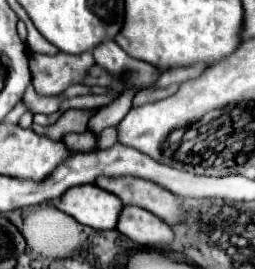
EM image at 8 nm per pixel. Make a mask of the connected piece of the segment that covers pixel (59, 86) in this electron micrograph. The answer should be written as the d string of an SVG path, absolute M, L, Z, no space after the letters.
M58 52L54 56L32 54L30 72L38 96L60 96L68 86L84 80L86 70L94 64L90 52L72 56Z

